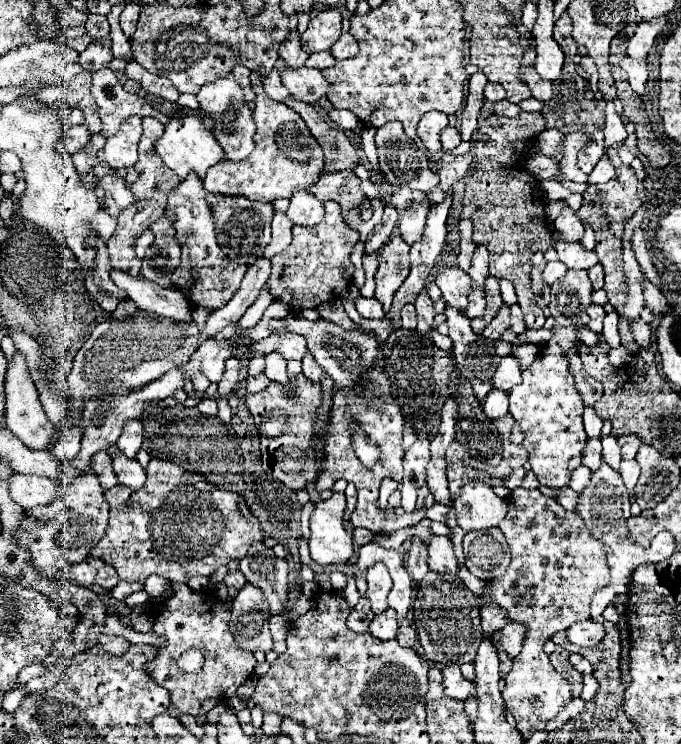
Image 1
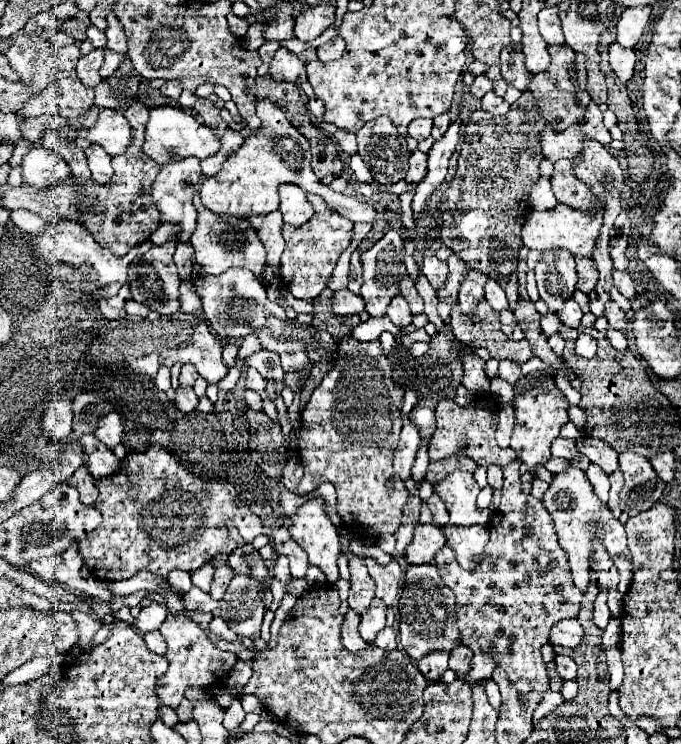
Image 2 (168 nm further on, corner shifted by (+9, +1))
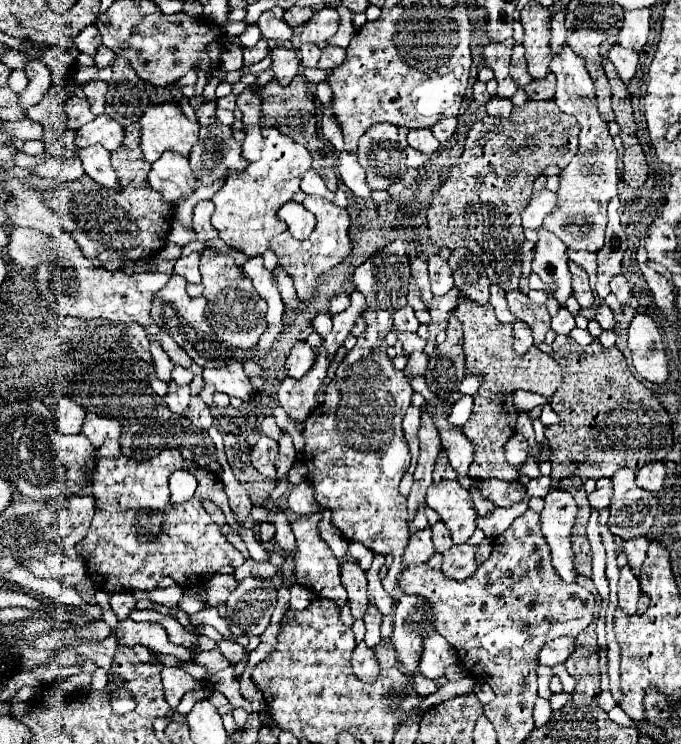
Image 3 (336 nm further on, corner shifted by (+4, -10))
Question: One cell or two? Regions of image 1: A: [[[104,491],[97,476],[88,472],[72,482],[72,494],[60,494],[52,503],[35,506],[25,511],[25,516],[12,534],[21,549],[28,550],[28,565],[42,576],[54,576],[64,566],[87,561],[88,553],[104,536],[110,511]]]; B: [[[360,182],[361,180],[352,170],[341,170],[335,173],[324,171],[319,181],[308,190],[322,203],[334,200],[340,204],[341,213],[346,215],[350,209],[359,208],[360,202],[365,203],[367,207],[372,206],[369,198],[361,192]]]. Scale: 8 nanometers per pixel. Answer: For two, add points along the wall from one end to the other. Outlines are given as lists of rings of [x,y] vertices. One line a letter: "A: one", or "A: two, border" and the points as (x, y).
A: one
B: one

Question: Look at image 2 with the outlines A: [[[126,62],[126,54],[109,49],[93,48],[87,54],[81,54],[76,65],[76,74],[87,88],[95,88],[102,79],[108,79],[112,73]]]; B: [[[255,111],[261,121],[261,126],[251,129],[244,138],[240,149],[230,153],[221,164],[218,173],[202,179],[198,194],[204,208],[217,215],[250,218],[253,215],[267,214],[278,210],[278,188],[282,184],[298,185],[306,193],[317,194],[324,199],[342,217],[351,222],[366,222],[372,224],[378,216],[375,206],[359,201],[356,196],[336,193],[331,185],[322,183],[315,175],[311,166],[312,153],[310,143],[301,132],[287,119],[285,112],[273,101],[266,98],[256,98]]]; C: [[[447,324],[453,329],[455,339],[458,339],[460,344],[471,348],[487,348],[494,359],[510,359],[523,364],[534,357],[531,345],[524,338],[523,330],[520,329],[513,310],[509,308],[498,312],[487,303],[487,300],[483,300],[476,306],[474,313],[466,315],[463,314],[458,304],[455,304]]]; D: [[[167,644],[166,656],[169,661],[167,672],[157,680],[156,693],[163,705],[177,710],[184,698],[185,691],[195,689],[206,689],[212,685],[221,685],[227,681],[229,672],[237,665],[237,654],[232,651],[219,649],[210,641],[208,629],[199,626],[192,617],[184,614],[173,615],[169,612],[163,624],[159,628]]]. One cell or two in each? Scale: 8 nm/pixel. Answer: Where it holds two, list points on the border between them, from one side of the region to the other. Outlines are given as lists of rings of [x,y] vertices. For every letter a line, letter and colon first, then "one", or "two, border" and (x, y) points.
A: two, border (105, 48), (103, 62), (97, 72), (102, 78)
B: one
C: two, border (500, 312), (499, 324), (502, 332), (513, 340), (523, 339)
D: one

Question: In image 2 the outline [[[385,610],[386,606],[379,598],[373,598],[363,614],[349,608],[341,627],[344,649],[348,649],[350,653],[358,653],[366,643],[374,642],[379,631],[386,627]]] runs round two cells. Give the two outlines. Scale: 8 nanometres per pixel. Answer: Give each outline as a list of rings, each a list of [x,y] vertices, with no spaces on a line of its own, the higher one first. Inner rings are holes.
[[[373,598],[373,601],[367,610],[361,614],[361,621],[359,624],[359,633],[361,638],[366,643],[375,641],[379,631],[386,627],[386,606],[379,598]]]
[[[349,608],[342,622],[341,637],[344,649],[348,649],[350,653],[358,653],[366,646],[358,629],[360,621],[361,614]]]

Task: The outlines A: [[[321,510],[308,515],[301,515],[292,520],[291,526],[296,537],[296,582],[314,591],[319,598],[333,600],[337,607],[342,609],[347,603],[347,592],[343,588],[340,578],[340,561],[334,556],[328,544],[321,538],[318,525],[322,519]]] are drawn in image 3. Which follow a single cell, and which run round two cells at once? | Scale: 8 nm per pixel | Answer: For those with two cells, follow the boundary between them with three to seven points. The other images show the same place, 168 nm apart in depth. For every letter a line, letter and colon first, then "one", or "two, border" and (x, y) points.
A: one

